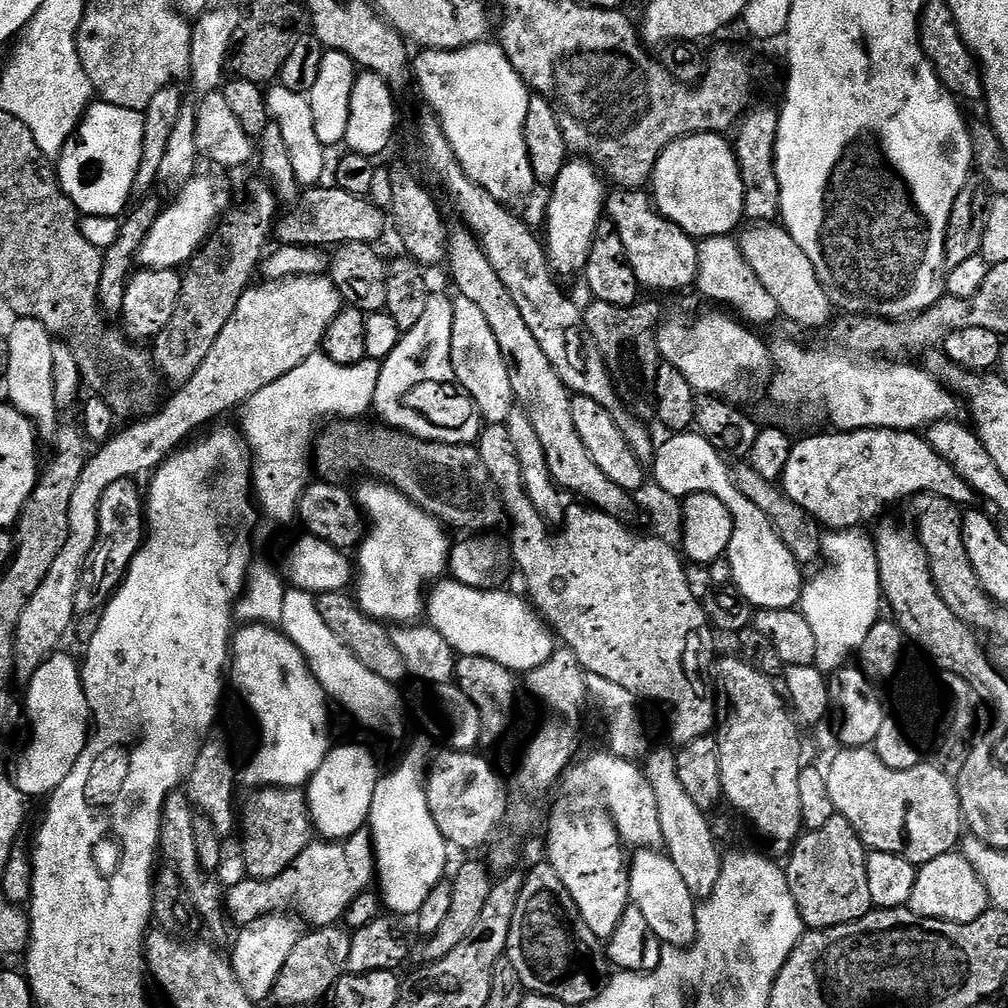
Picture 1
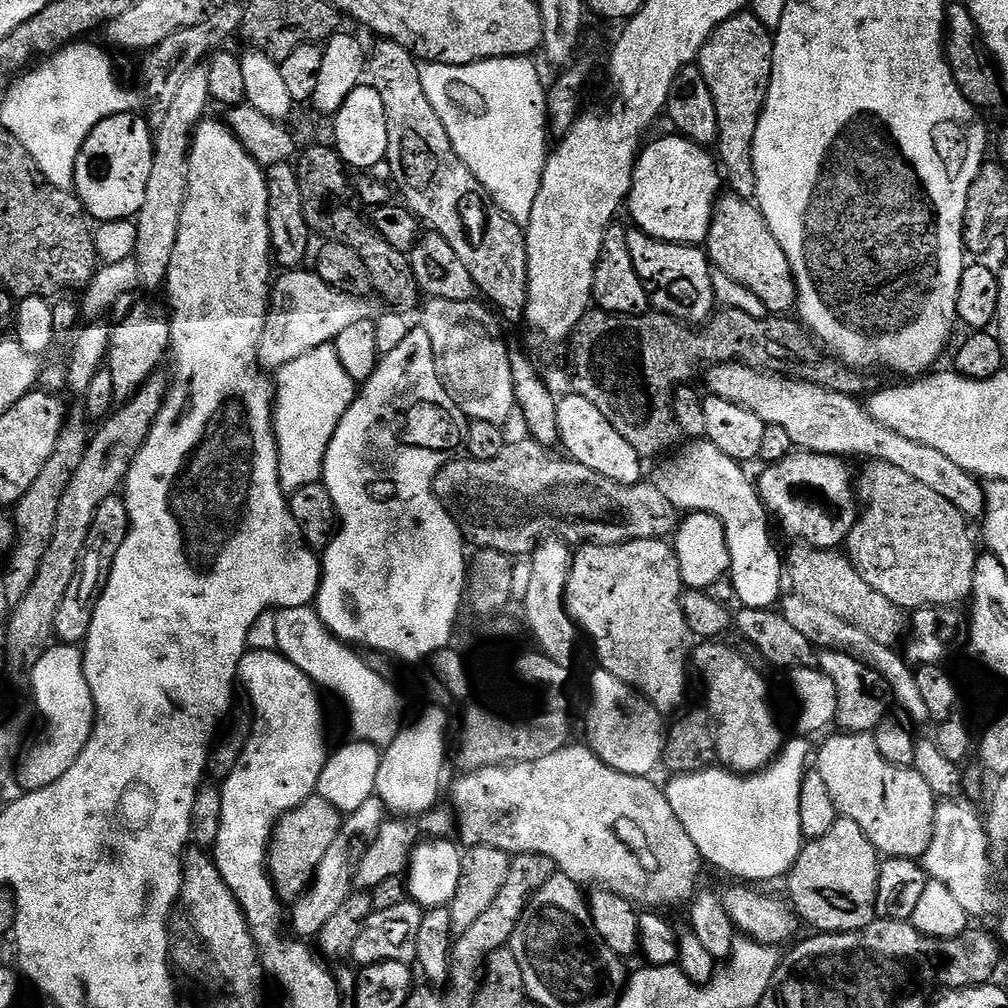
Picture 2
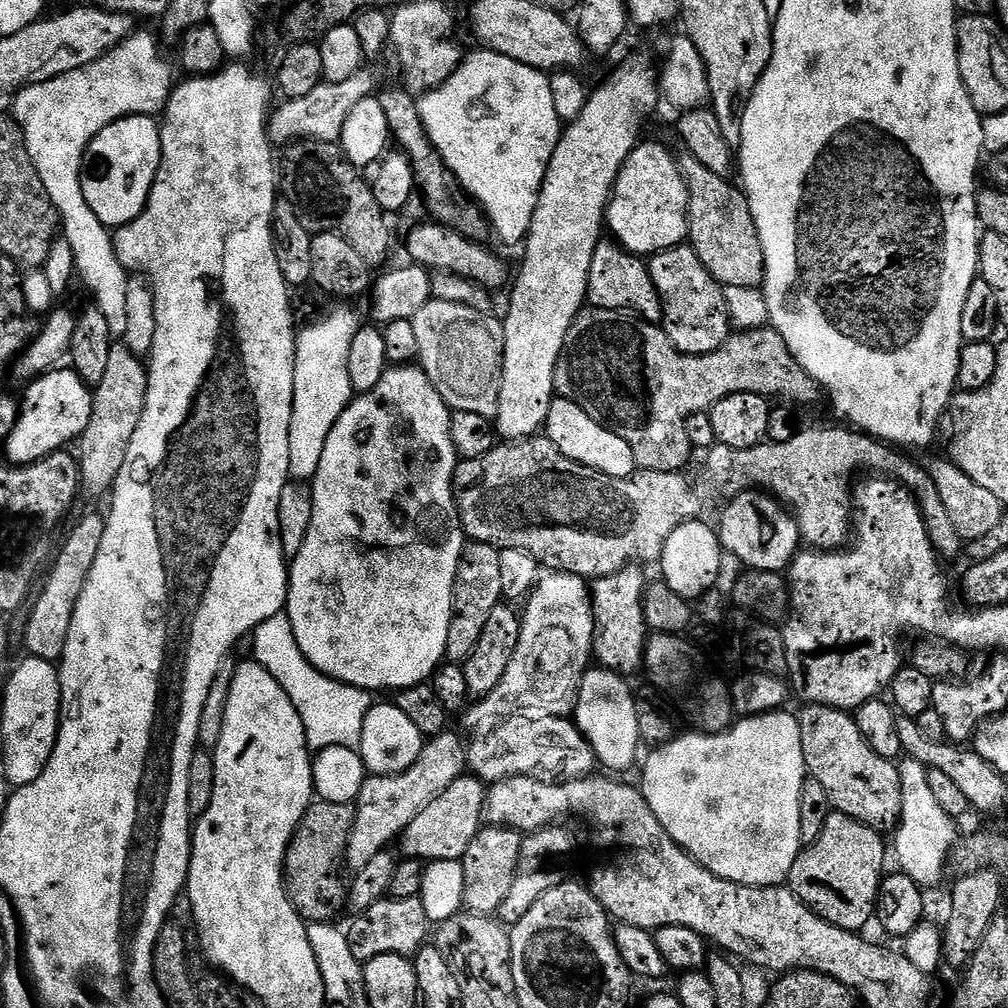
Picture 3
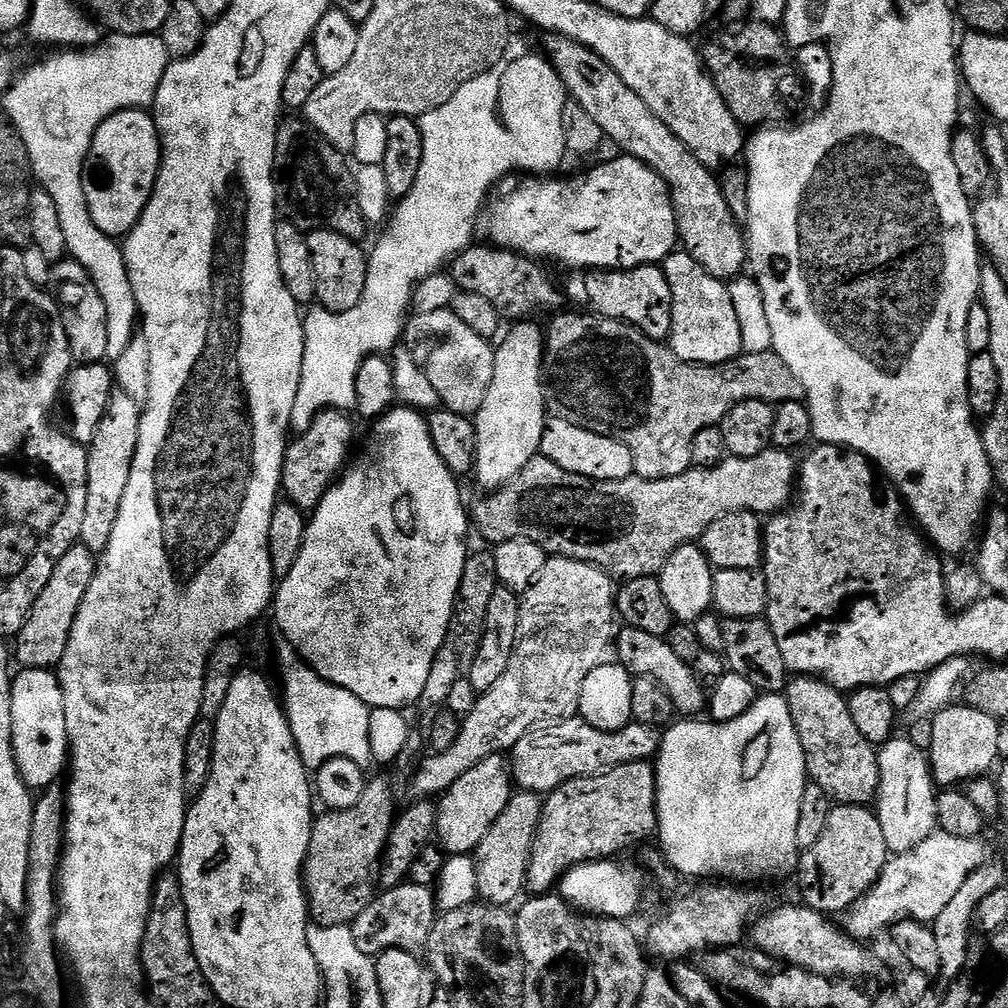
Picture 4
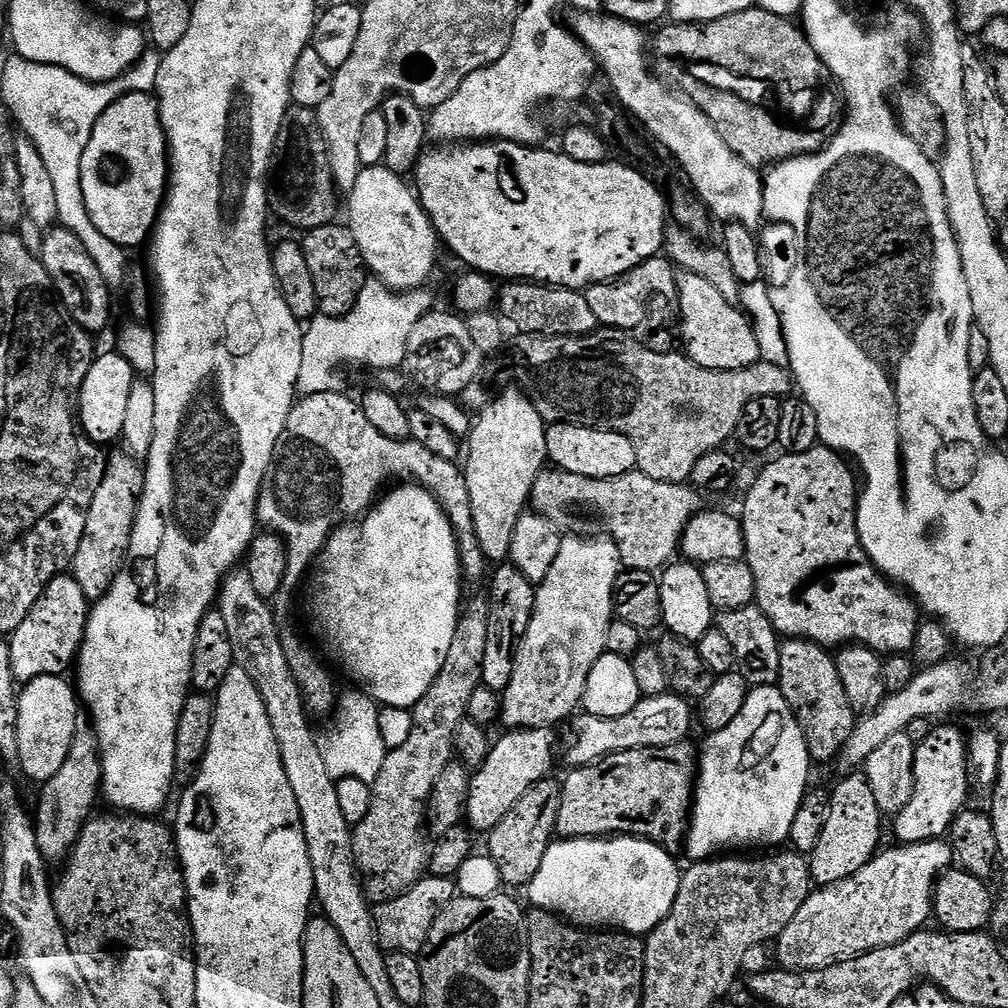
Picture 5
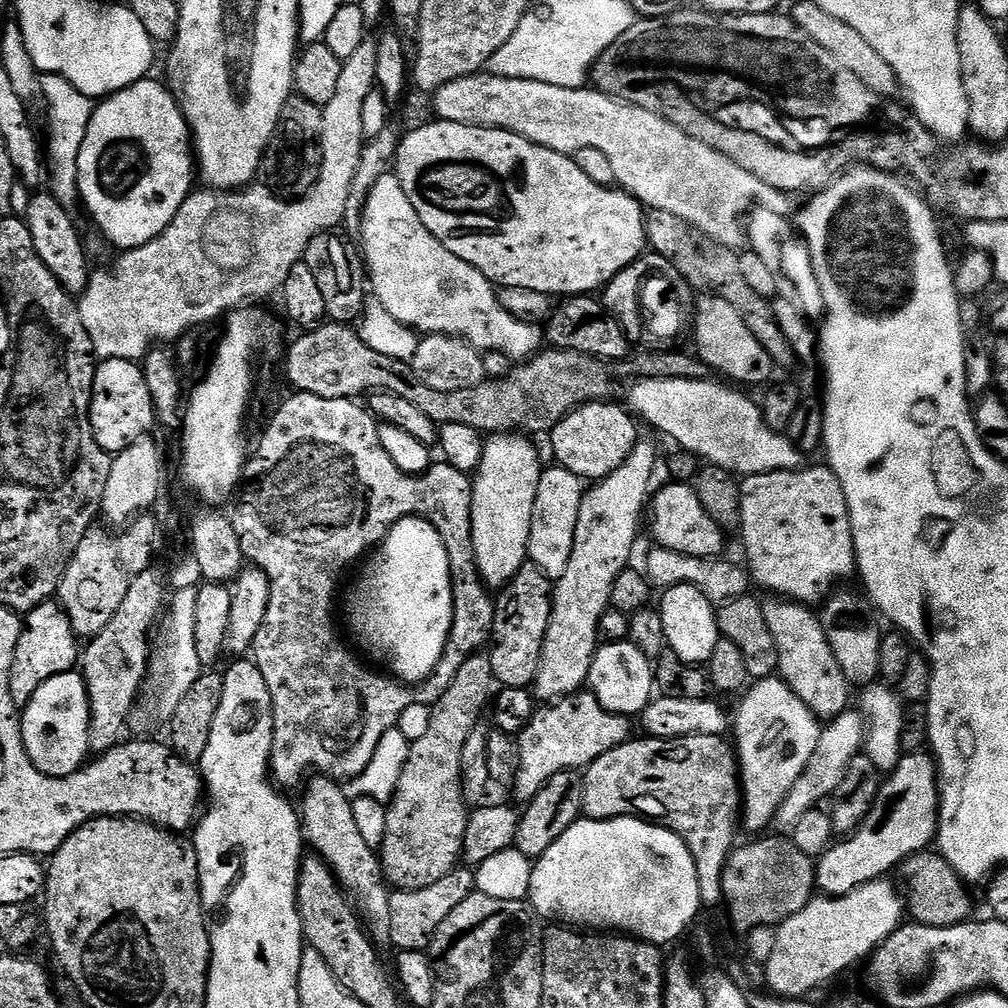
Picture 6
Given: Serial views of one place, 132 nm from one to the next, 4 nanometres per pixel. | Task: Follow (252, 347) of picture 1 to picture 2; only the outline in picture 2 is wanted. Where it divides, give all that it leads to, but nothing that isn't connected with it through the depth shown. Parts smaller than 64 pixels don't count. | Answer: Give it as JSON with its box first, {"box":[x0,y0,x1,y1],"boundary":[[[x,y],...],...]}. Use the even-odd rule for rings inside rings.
{"box":[260,270,373,370],"boundary":[[[288,270],[275,277],[270,293],[270,307],[266,326],[262,330],[260,339],[260,363],[265,369],[279,370],[294,358],[302,358],[302,354],[310,354],[310,350],[318,350],[318,346],[332,344],[346,330],[346,326],[353,322],[373,319],[371,299],[351,296],[345,292],[340,292],[336,288],[331,288],[322,278],[317,276],[315,271],[308,270]]]}

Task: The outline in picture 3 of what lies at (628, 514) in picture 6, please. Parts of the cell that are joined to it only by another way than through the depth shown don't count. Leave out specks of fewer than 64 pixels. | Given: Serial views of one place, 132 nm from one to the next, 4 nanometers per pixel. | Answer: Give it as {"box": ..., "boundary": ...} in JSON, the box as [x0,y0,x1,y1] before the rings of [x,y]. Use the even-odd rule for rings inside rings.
{"box":[346,571,596,873],"boundary":[[[549,571],[532,589],[524,606],[518,650],[514,650],[514,658],[510,658],[510,666],[506,666],[502,682],[498,682],[498,686],[494,686],[494,690],[490,690],[486,698],[475,701],[463,713],[465,726],[473,728],[476,734],[493,732],[498,725],[505,720],[514,719],[515,716],[543,714],[568,718],[575,713],[579,702],[579,688],[584,686],[584,677],[590,668],[588,660],[590,664],[594,656],[592,643],[596,637],[596,623],[592,613],[592,589],[589,581],[569,572]],[[445,730],[425,743],[418,760],[409,769],[393,776],[365,775],[362,790],[354,801],[356,817],[348,839],[346,864],[353,873],[370,863],[374,854],[385,851],[388,843],[404,835],[406,826],[438,798],[459,776],[466,772],[466,744],[453,730]]]}

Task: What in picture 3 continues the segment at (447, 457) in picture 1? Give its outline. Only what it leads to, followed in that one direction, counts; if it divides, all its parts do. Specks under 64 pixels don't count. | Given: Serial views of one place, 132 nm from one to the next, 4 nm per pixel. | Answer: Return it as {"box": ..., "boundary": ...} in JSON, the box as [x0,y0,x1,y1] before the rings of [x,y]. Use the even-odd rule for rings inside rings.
{"box":[452,434,704,582],"boundary":[[[537,434],[526,440],[497,443],[496,448],[490,450],[490,454],[482,454],[482,458],[460,460],[456,465],[456,472],[452,476],[452,489],[456,499],[456,509],[460,515],[460,524],[464,527],[464,535],[469,541],[477,540],[499,549],[526,550],[545,569],[554,572],[569,572],[575,576],[583,576],[589,582],[595,582],[629,566],[648,566],[651,560],[652,563],[659,561],[662,550],[666,546],[666,538],[670,538],[670,534],[674,534],[674,530],[678,526],[697,519],[701,515],[700,511],[704,508],[704,500],[700,497],[699,490],[684,475],[683,471],[659,472],[658,470],[650,470],[646,472],[637,470],[633,476],[614,478],[566,458],[558,450],[558,446],[554,446],[554,442],[548,440],[547,435]]]}

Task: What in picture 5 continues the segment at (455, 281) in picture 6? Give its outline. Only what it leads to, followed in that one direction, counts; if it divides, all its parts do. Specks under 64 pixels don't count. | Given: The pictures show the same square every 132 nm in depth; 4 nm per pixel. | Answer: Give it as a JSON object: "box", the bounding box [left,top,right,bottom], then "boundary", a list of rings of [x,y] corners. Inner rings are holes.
{"box":[346,166,442,292],"boundary":[[[383,166],[361,167],[358,178],[354,180],[354,190],[347,193],[346,208],[348,204],[347,228],[354,234],[358,242],[358,250],[362,250],[364,267],[375,279],[382,281],[393,292],[410,292],[420,290],[432,276],[436,268],[436,255],[442,252],[438,243],[436,227],[424,212],[420,201],[413,189],[406,185],[405,177],[394,174]]]}

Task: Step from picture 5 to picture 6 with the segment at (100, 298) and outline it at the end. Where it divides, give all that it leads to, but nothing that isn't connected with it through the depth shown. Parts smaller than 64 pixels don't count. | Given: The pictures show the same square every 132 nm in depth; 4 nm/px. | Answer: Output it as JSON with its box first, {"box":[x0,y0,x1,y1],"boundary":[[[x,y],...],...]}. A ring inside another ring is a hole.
{"box":[26,190,90,294],"boundary":[[[40,190],[31,197],[26,223],[30,230],[30,238],[34,238],[34,250],[38,250],[38,258],[46,262],[50,274],[58,278],[58,282],[70,294],[83,294],[88,289],[90,267],[88,256],[84,253],[84,244],[80,241],[80,232],[72,221],[73,213],[59,204],[51,191]]]}

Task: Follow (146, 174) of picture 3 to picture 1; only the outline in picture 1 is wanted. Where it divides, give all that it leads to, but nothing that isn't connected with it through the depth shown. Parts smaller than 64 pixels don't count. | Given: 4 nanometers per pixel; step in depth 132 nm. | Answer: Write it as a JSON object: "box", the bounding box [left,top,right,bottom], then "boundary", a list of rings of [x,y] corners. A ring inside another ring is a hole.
{"box":[58,102,143,217],"boundary":[[[103,102],[88,105],[72,139],[58,157],[60,185],[84,216],[119,217],[129,207],[134,178],[142,162],[143,129],[143,112]]]}

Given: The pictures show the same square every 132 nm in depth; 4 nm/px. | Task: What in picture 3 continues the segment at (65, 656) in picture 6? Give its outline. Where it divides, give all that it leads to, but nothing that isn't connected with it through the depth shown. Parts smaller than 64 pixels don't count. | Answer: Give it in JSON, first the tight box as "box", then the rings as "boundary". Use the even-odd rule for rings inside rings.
{"box":[24,512,106,661],"boundary":[[[92,512],[84,516],[72,528],[68,537],[63,537],[50,567],[47,569],[44,589],[31,603],[32,614],[28,618],[28,626],[24,630],[24,644],[28,647],[27,655],[38,659],[59,661],[66,650],[66,634],[70,634],[70,622],[74,618],[74,610],[78,606],[78,598],[86,586],[86,578],[90,578],[90,566],[94,566],[94,558],[98,558],[98,550],[102,546],[102,534],[106,534],[106,520],[103,515]]]}

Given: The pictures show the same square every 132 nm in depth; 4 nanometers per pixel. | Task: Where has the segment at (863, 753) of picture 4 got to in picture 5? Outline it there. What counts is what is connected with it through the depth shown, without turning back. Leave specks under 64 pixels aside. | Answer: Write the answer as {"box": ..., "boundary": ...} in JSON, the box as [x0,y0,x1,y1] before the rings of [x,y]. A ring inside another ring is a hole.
{"box":[779,639,858,761],"boundary":[[[785,639],[780,645],[782,670],[779,689],[786,698],[790,710],[796,715],[808,743],[808,753],[813,761],[832,760],[841,755],[856,728],[858,713],[850,706],[842,678],[838,678],[836,657],[829,649],[812,640]]]}

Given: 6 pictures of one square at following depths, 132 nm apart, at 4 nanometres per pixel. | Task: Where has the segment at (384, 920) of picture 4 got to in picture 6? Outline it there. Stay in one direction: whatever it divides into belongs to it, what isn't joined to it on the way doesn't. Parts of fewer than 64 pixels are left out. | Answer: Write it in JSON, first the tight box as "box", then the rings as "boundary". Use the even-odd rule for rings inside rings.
{"box":[388,866,476,952],"boundary":[[[458,866],[450,874],[446,874],[446,878],[438,878],[438,882],[434,882],[434,886],[422,886],[422,890],[393,891],[388,898],[391,947],[394,946],[393,949],[402,952],[424,952],[431,949],[434,934],[438,930],[438,926],[442,926],[442,922],[446,922],[446,918],[450,918],[450,910],[454,910],[454,906],[458,906],[458,902],[462,902],[475,891],[476,873],[467,866]]]}

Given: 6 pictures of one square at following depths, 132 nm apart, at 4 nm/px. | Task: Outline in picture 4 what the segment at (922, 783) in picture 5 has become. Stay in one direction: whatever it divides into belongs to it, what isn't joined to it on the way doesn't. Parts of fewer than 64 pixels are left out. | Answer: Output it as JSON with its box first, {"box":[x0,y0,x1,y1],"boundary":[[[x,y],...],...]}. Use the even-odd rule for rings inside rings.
{"box":[928,704,1001,788],"boundary":[[[967,704],[948,705],[931,719],[933,741],[928,754],[933,781],[942,788],[957,787],[981,777],[999,761],[1001,723],[992,715]]]}

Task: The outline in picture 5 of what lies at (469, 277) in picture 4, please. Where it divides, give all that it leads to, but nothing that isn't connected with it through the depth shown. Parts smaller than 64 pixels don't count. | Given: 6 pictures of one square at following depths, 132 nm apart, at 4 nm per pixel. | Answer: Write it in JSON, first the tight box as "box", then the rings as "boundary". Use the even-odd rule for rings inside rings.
{"box":[498,280,598,336],"boundary":[[[531,280],[505,283],[498,292],[498,312],[511,327],[513,324],[517,328],[517,333],[525,336],[585,336],[598,327],[583,291]]]}

